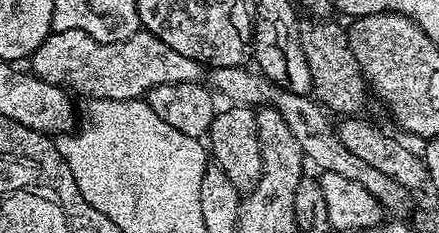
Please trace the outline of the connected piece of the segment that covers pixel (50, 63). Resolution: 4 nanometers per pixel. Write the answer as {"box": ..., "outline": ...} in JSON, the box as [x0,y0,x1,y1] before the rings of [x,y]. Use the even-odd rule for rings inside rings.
{"box":[31,30,203,102],"outline":[[[74,30],[50,32],[33,53],[31,65],[31,73],[47,84],[63,86],[74,95],[86,94],[89,100],[106,98],[112,102],[144,99],[159,84],[200,83],[203,78],[202,63],[175,52],[148,32],[132,34],[126,42],[100,42]]]}

